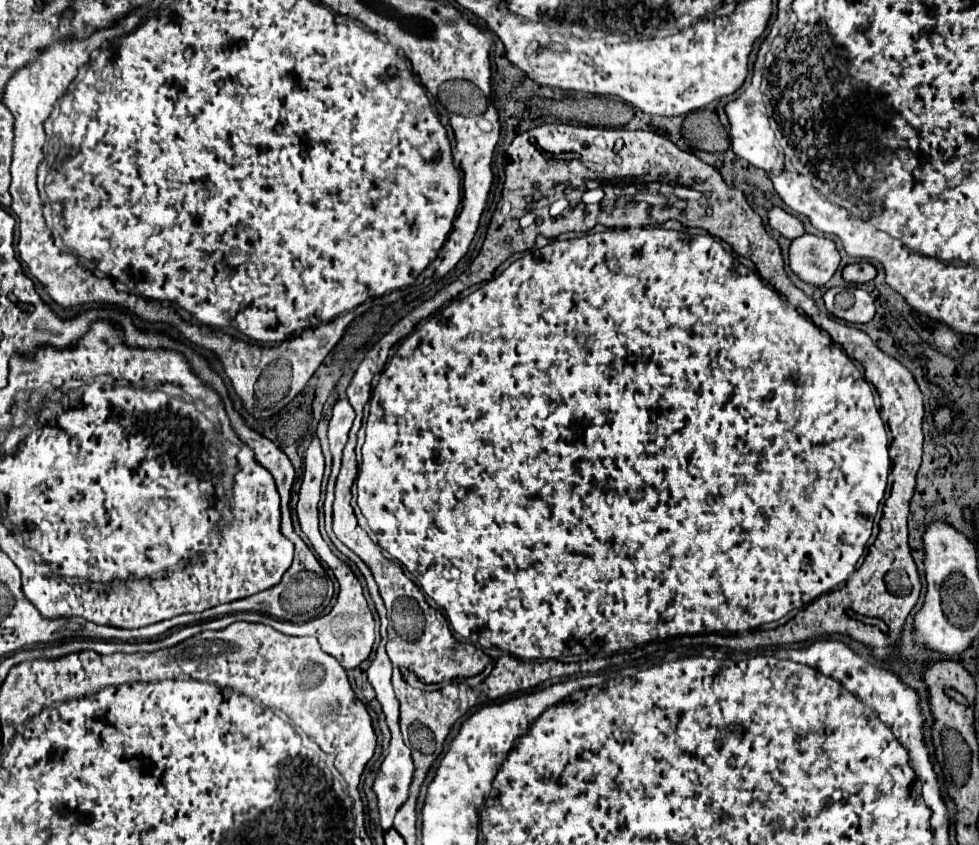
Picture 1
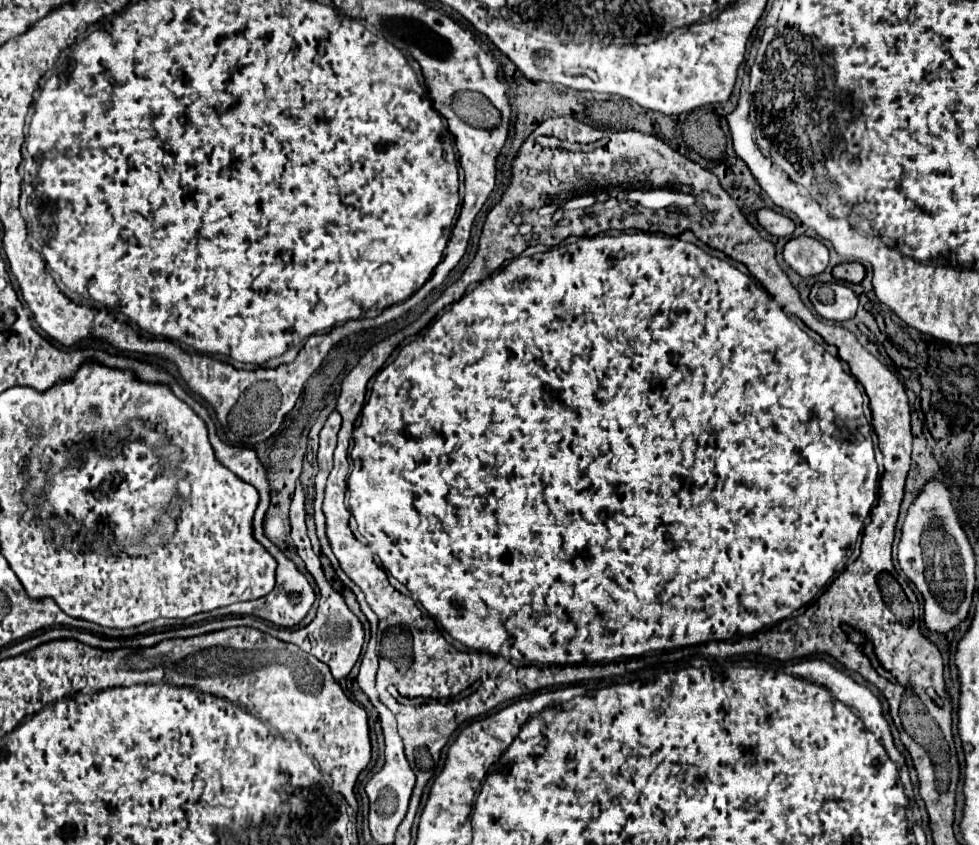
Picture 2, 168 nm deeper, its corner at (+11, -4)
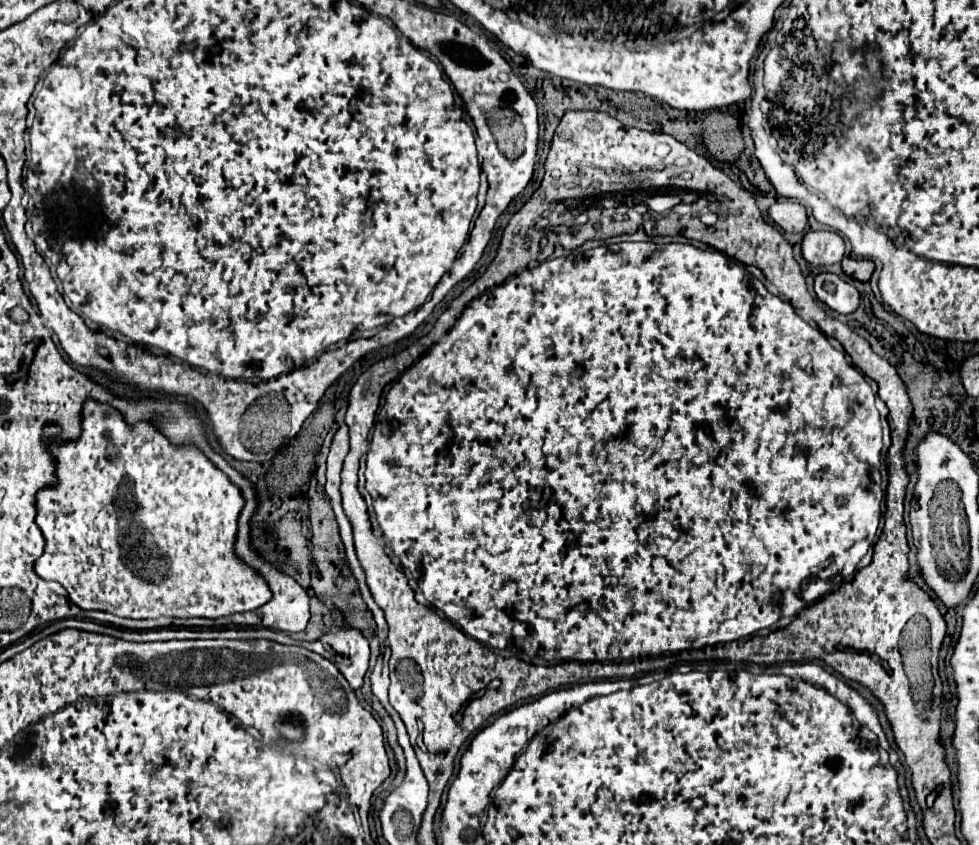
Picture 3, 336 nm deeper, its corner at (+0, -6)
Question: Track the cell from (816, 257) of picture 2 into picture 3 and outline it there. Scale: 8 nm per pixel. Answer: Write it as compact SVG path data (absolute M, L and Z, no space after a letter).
M806 232L802 240L802 256L812 266L840 264L844 258L844 242L836 232Z

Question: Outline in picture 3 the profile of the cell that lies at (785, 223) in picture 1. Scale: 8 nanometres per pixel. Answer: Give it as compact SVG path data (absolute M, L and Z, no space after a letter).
M776 202L770 206L770 218L786 232L804 232L806 228L806 208L796 202Z

